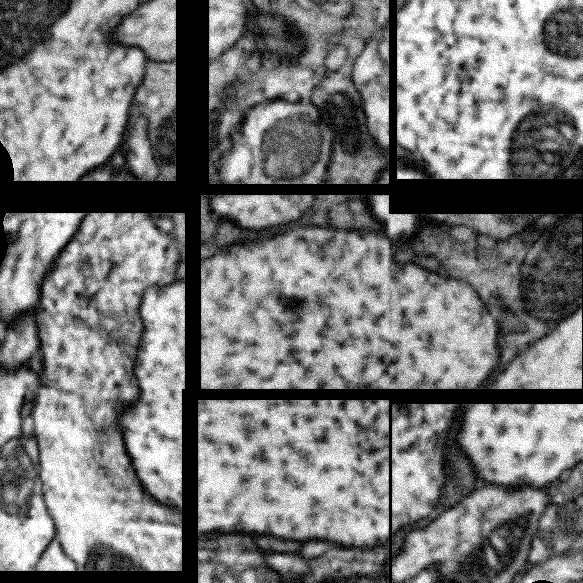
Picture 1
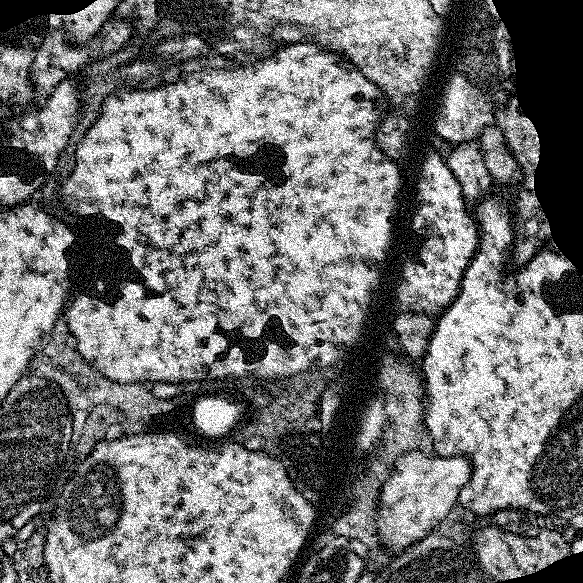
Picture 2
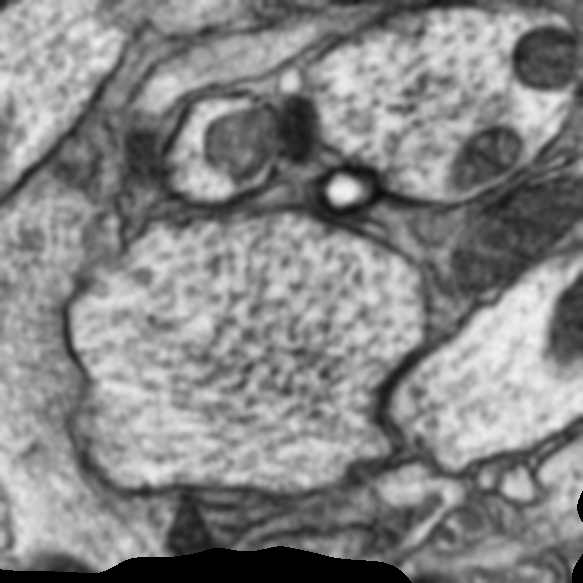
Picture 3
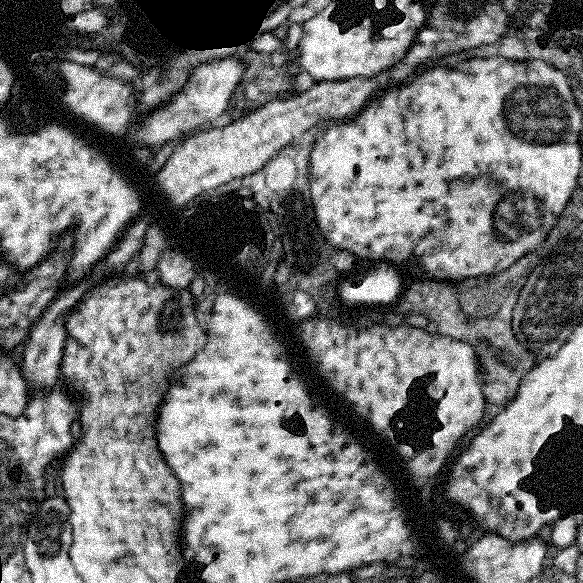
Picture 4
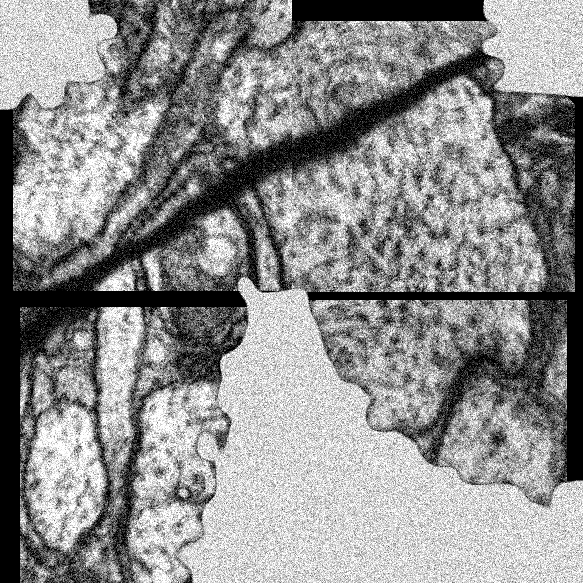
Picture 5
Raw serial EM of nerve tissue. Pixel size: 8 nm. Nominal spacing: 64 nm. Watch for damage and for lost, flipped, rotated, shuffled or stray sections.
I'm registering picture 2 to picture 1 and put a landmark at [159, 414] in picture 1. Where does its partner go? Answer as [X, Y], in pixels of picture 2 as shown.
[359, 129]

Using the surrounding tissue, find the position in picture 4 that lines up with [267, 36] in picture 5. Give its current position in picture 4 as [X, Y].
[73, 385]

